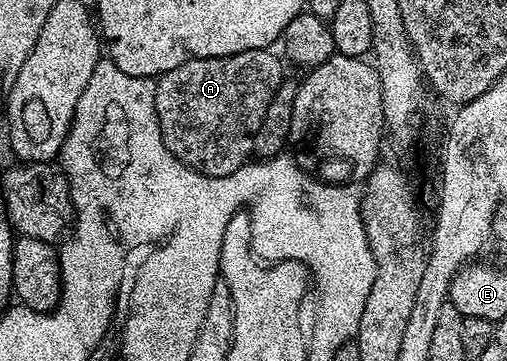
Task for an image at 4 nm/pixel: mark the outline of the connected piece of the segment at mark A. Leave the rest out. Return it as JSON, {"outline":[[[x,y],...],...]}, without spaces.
{"outline":[[[252,49],[224,57],[192,57],[184,61],[184,65],[176,65],[176,69],[157,76],[154,94],[156,117],[160,121],[164,145],[168,145],[181,163],[201,175],[224,177],[240,169],[251,158],[254,135],[260,129],[260,121],[264,121],[264,113],[268,113],[268,101],[272,101],[284,78],[283,60],[278,60],[272,52],[270,49]]]}

